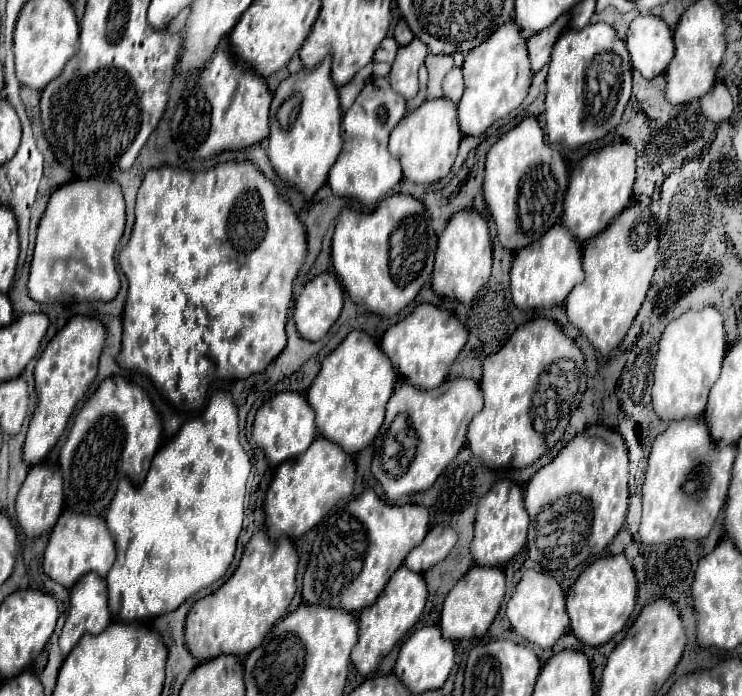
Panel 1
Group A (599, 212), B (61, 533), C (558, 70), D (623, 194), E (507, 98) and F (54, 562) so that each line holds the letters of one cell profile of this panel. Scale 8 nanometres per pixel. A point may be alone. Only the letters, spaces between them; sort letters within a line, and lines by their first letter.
A D
B F
C
E

